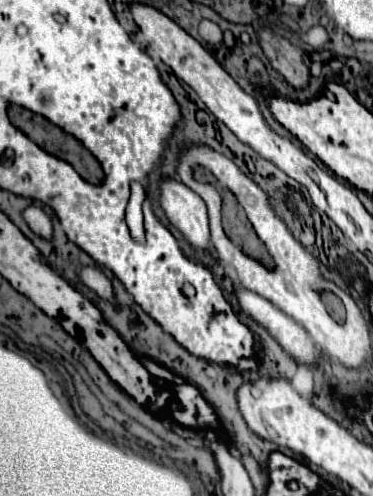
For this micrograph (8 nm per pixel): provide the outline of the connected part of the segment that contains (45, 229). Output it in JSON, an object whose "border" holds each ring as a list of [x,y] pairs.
{"border":[[[30,204],[22,212],[22,216],[24,216],[24,220],[28,222],[28,226],[32,228],[34,234],[38,234],[42,238],[50,238],[52,236],[52,220],[50,220],[50,216],[40,206]]]}

